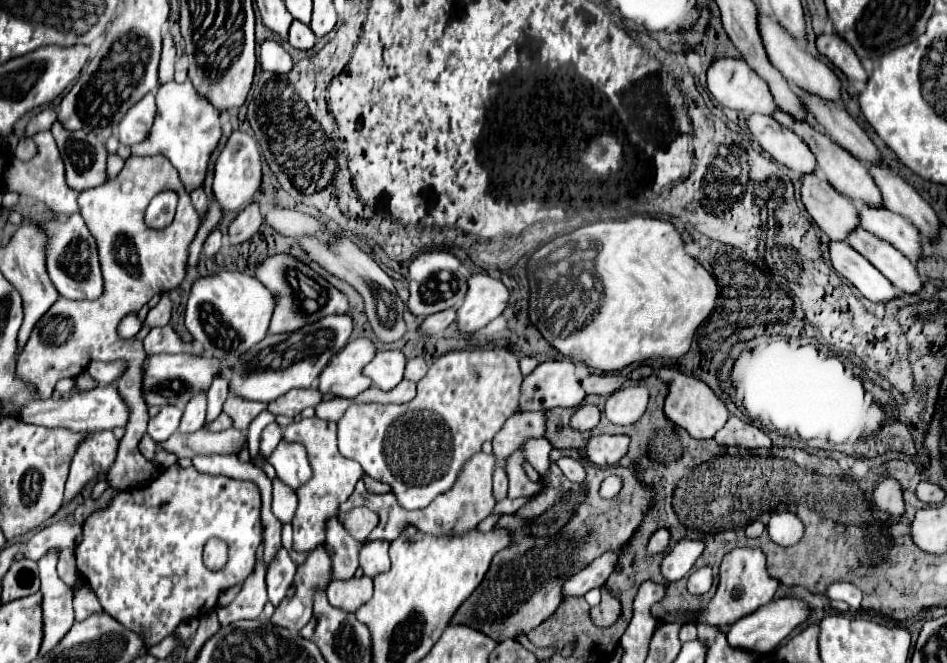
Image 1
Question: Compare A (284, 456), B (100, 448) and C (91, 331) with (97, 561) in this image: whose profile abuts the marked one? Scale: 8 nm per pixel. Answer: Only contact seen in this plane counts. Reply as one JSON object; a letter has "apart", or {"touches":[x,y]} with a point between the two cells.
{"A":"apart","B":"apart","C":{"touches":[140,485]}}

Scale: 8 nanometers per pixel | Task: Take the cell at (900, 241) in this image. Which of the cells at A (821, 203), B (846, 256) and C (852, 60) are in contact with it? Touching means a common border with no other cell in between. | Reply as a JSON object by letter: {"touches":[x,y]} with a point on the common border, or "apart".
{"A":{"touches":[857,212]},"B":"apart","C":"apart"}

